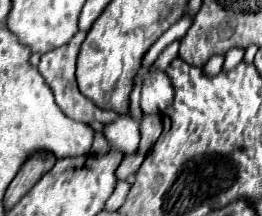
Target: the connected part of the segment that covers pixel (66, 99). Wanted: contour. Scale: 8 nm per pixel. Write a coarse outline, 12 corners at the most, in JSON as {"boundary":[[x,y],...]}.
{"boundary":[[86,32],[42,54],[38,72],[68,118],[110,124],[78,90],[76,56]]}

